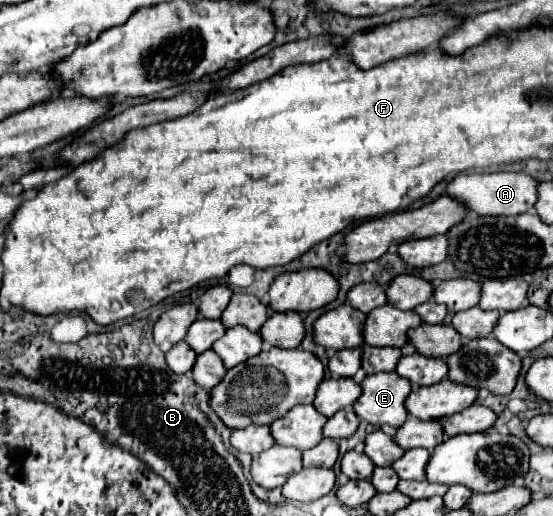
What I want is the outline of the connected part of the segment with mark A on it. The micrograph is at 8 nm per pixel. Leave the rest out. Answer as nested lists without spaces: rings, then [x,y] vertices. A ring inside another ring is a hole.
[[[489,172],[489,174],[459,174],[447,186],[447,194],[459,200],[465,200],[471,212],[483,216],[517,216],[533,212],[537,204],[537,180],[527,174],[515,172]]]

